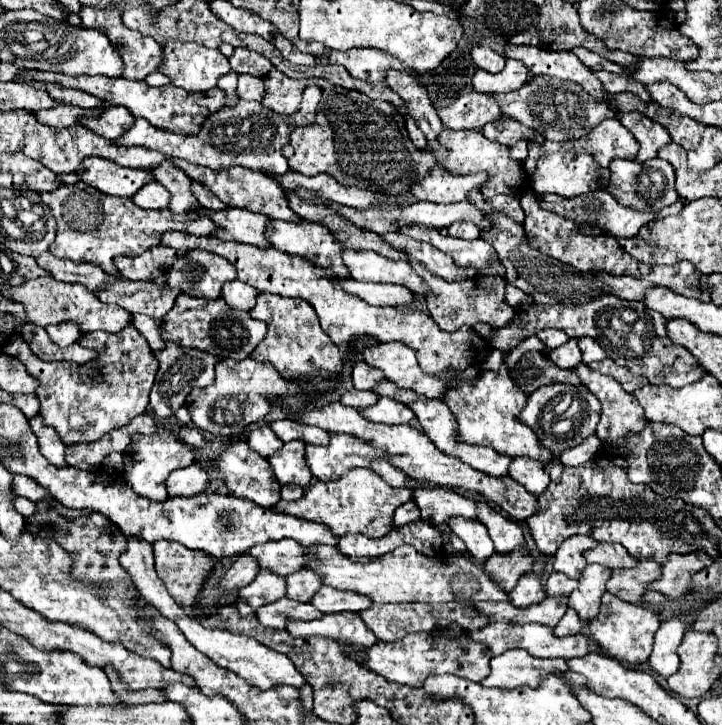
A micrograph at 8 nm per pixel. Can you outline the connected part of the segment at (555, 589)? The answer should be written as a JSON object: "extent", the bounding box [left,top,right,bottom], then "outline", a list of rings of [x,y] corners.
{"extent":[546,573,578,597],"outline":[[[552,573],[548,577],[548,583],[546,583],[546,593],[550,597],[556,597],[556,595],[568,597],[574,591],[574,587],[578,587],[578,581],[570,579],[570,577],[562,575],[562,573]]]}

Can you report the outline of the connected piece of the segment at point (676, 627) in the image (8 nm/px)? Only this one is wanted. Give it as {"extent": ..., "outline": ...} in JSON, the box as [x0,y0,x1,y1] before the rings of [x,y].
{"extent":[648,615,694,679],"outline":[[[680,615],[672,617],[668,621],[662,621],[660,629],[654,635],[654,649],[648,659],[650,667],[668,679],[674,675],[680,667],[680,657],[678,657],[678,645],[684,639],[684,627],[686,623],[692,623],[694,619],[690,615]]]}

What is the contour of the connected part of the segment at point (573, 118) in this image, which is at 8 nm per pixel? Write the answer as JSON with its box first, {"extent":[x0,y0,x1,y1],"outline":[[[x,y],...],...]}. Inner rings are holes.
{"extent":[494,77,616,141],"outline":[[[534,77],[518,91],[494,95],[502,105],[502,113],[520,121],[522,125],[542,133],[550,141],[570,141],[586,135],[594,125],[608,117],[616,117],[616,111],[606,103],[592,99],[580,85],[572,81],[560,81],[554,77]]]}

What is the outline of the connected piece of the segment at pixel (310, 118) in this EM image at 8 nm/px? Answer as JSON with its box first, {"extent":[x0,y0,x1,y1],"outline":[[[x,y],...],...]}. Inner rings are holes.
{"extent":[118,87,320,175],"outline":[[[306,87],[302,91],[302,105],[296,113],[292,115],[278,115],[258,101],[238,101],[234,107],[222,107],[216,113],[212,113],[200,127],[196,135],[178,135],[170,131],[162,131],[160,127],[150,125],[146,119],[136,119],[134,127],[126,131],[118,139],[120,145],[142,145],[148,149],[162,151],[172,157],[186,159],[194,165],[202,165],[208,169],[228,169],[228,167],[246,167],[246,169],[256,169],[264,171],[270,175],[284,175],[288,171],[286,157],[282,155],[282,147],[288,143],[290,131],[298,125],[310,125],[314,123],[314,111],[320,101],[320,87]]]}

